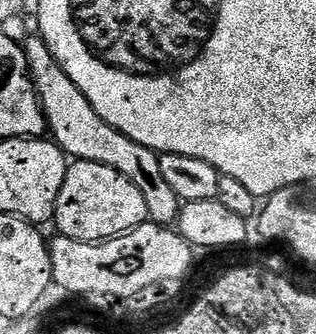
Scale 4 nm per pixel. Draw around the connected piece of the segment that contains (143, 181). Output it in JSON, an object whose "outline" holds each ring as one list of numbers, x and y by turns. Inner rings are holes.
{"outline":[[27,36,24,48,30,68,30,78,34,80,46,116,46,128,54,144,62,148,67,158,100,163,124,175,124,179,128,179,128,183,132,183,132,187,136,187,136,191,140,191,140,196,144,198,147,218,156,225,173,226,178,220,178,212,182,210,184,202,164,179,160,171,158,154,128,139,128,135,124,135,116,127,100,119,92,103,88,103,88,99,80,91,80,87,76,87,76,83,68,79,64,67,60,67,60,63,54,58,41,36]]}

